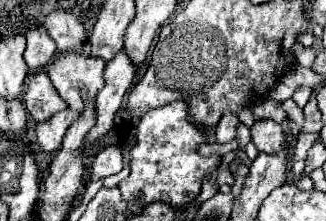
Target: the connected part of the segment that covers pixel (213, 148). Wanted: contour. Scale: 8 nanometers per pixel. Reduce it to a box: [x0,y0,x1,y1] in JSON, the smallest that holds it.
[199,139,238,157]

